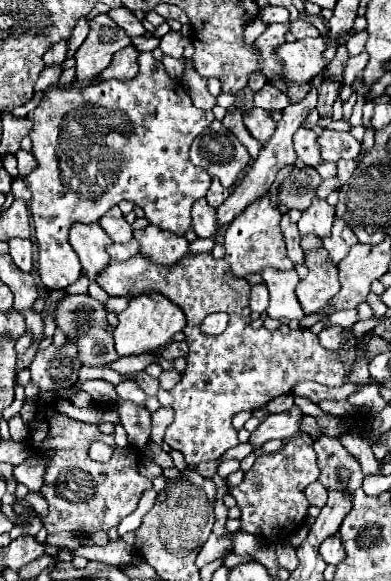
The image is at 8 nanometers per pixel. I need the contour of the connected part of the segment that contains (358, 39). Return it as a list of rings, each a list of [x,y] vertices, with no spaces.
[[[360,32],[360,34],[354,34],[348,42],[346,42],[346,48],[348,48],[348,54],[350,56],[356,56],[364,50],[364,44],[366,44],[366,32]]]

